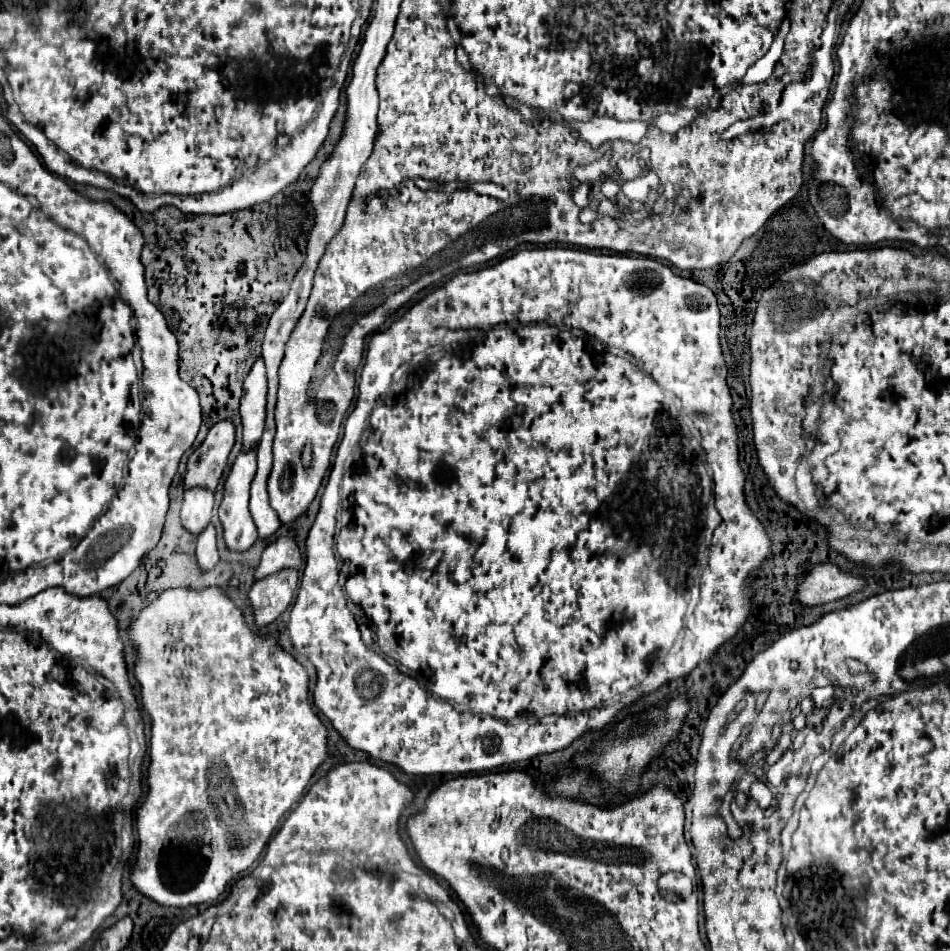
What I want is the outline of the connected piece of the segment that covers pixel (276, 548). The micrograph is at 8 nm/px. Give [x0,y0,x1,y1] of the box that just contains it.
[256,536,302,580]

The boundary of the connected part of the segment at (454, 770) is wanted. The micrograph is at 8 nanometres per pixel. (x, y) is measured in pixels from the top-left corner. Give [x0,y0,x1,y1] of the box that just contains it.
[288,248,770,776]

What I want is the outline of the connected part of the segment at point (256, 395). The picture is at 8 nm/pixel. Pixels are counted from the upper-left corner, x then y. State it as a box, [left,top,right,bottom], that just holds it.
[240,358,266,448]

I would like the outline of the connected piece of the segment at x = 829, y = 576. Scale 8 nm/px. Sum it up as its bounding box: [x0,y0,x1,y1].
[798,564,864,606]

